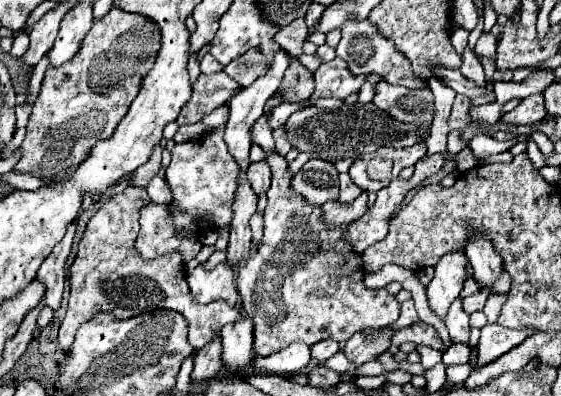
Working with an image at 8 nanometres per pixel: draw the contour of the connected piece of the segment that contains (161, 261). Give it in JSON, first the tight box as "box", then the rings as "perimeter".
{"box":[59,188,239,350],"perimeter":[[[125,188],[123,192],[111,196],[87,222],[87,230],[79,242],[77,258],[71,266],[71,296],[59,328],[59,346],[63,350],[71,348],[75,332],[83,322],[105,310],[113,312],[119,320],[155,308],[167,308],[185,314],[185,320],[189,322],[189,342],[195,350],[209,344],[223,324],[239,320],[237,308],[229,306],[225,300],[217,300],[211,304],[195,302],[187,284],[181,252],[167,252],[153,260],[145,260],[139,256],[139,252],[135,250],[139,212],[147,204],[151,204],[151,200],[145,188]]]}

